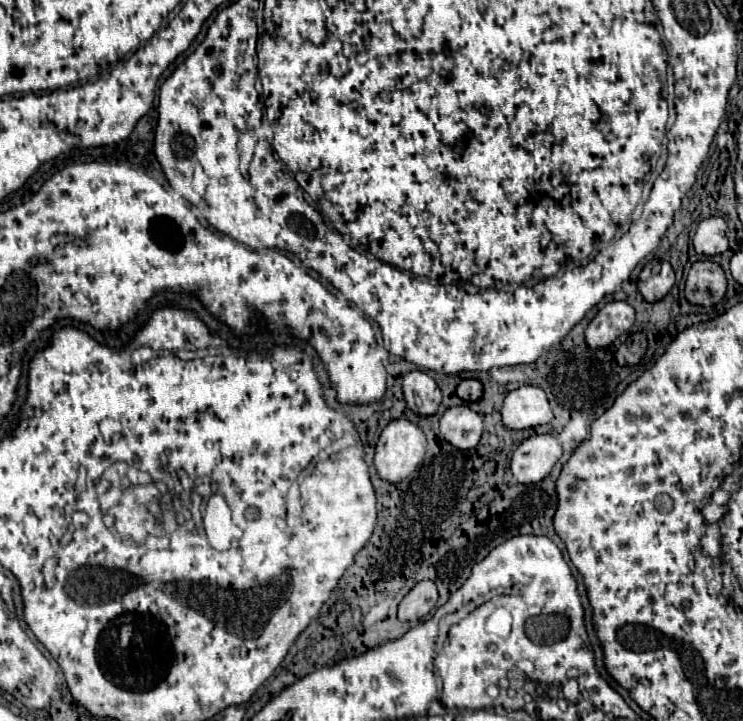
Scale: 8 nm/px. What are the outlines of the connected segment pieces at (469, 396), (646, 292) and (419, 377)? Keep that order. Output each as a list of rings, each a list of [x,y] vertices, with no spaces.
[[[465,378],[457,386],[457,396],[465,402],[477,402],[483,394],[483,384],[477,378]]]
[[[651,260],[639,274],[639,292],[647,302],[661,300],[675,284],[673,266],[665,260]]]
[[[411,370],[405,374],[403,396],[407,406],[419,416],[435,414],[443,400],[443,392],[437,382],[423,370]]]

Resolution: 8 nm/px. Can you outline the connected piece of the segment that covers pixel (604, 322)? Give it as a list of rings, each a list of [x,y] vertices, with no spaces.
[[[625,300],[607,302],[585,330],[585,340],[589,348],[609,346],[619,334],[631,330],[635,324],[635,310]]]

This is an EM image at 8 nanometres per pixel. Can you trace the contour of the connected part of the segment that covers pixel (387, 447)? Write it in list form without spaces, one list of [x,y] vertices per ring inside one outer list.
[[[407,418],[389,422],[375,448],[375,466],[389,482],[405,480],[423,460],[427,448],[425,432]]]

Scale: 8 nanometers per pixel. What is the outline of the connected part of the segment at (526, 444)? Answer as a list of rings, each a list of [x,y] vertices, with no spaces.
[[[537,434],[523,440],[511,458],[513,476],[523,482],[543,480],[561,458],[561,444],[553,434]]]

